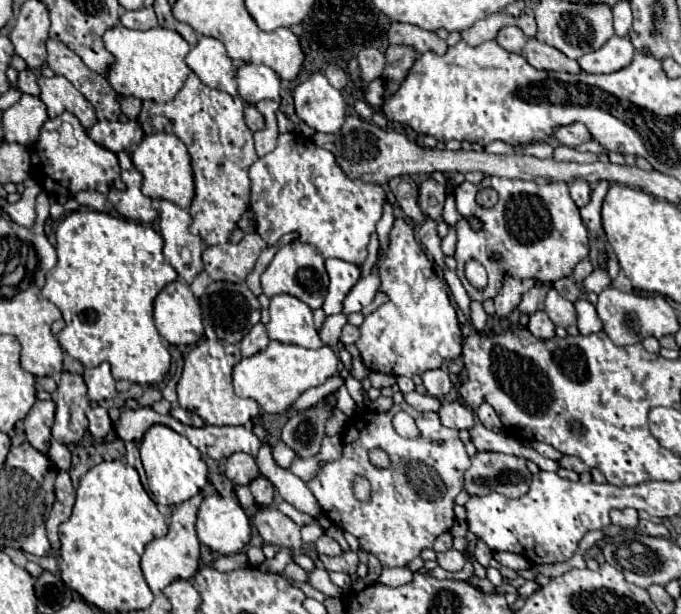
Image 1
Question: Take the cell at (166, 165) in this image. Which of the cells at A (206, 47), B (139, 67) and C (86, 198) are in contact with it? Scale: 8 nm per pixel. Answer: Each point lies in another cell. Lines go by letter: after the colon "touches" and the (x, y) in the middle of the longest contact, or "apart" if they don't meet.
A: apart
B: apart
C: apart

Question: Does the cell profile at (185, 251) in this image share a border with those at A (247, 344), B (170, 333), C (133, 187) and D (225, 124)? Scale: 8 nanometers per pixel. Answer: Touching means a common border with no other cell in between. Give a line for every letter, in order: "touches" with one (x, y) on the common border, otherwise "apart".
A: apart
B: touches (184, 280)
C: touches (158, 214)
D: touches (191, 232)

